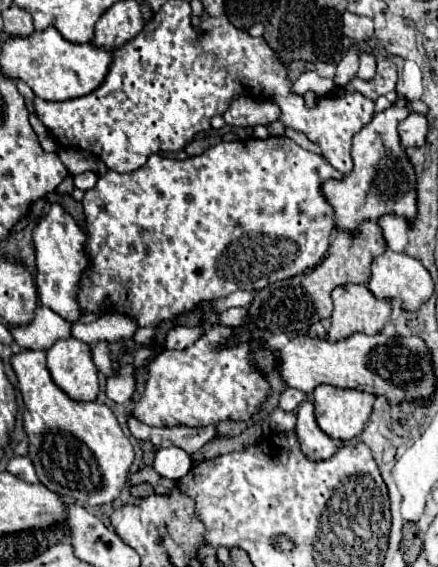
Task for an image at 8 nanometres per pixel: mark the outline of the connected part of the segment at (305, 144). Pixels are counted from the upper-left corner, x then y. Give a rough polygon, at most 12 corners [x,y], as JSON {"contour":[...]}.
{"contour":[[292,128],[286,130],[286,136],[292,138],[304,150],[320,154],[314,142],[310,142],[300,132],[294,132]]}

